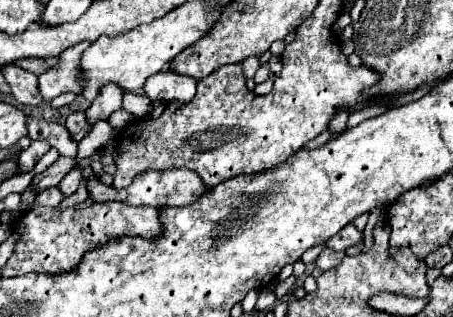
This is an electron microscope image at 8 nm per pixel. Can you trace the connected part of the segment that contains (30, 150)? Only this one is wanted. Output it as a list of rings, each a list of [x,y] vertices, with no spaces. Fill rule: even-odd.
[[[32,142],[26,150],[20,152],[20,172],[30,172],[34,168],[34,164],[42,158],[44,152],[48,152],[48,144],[46,142]]]

